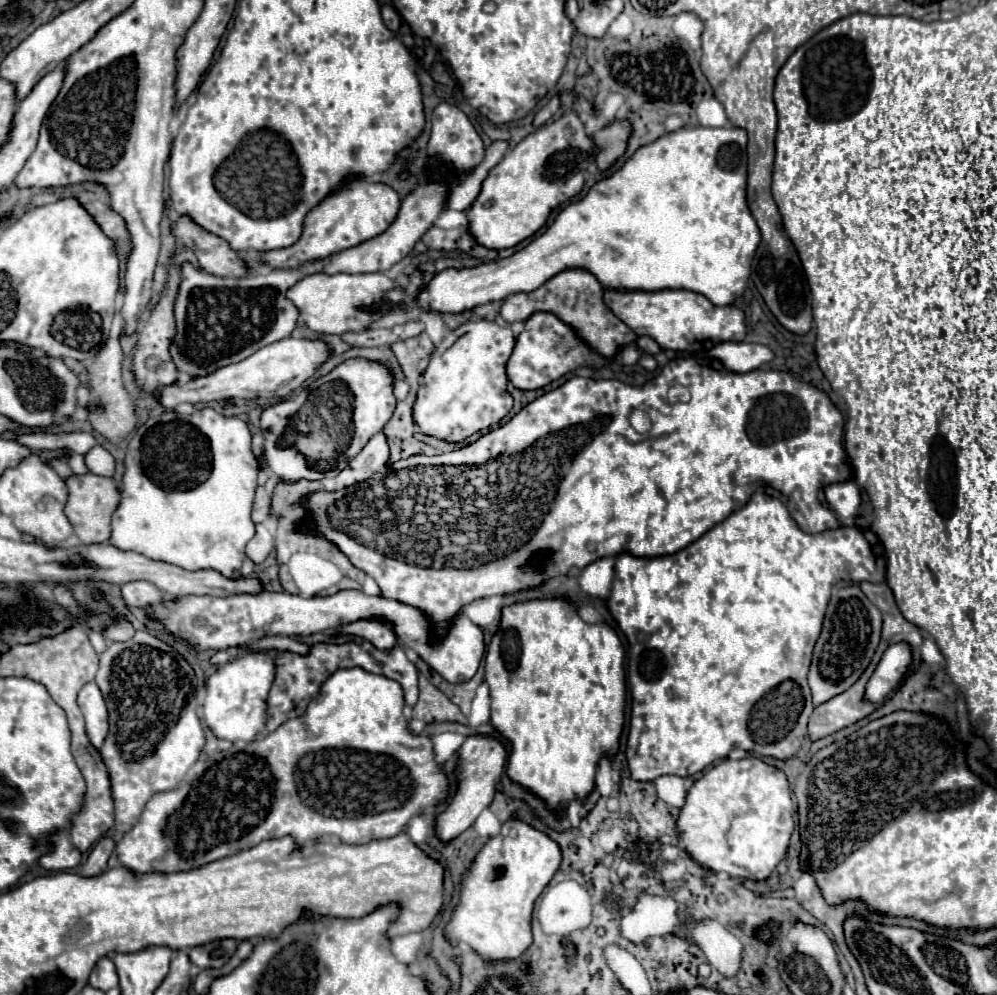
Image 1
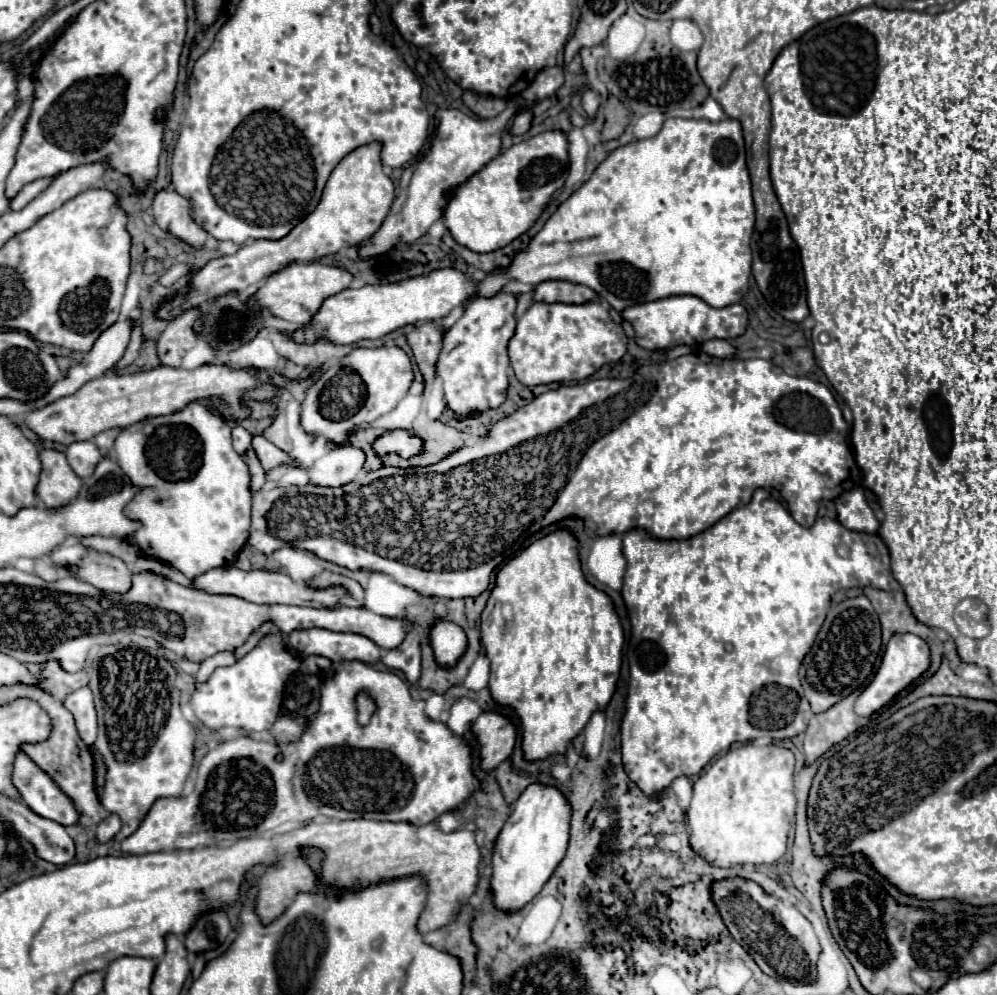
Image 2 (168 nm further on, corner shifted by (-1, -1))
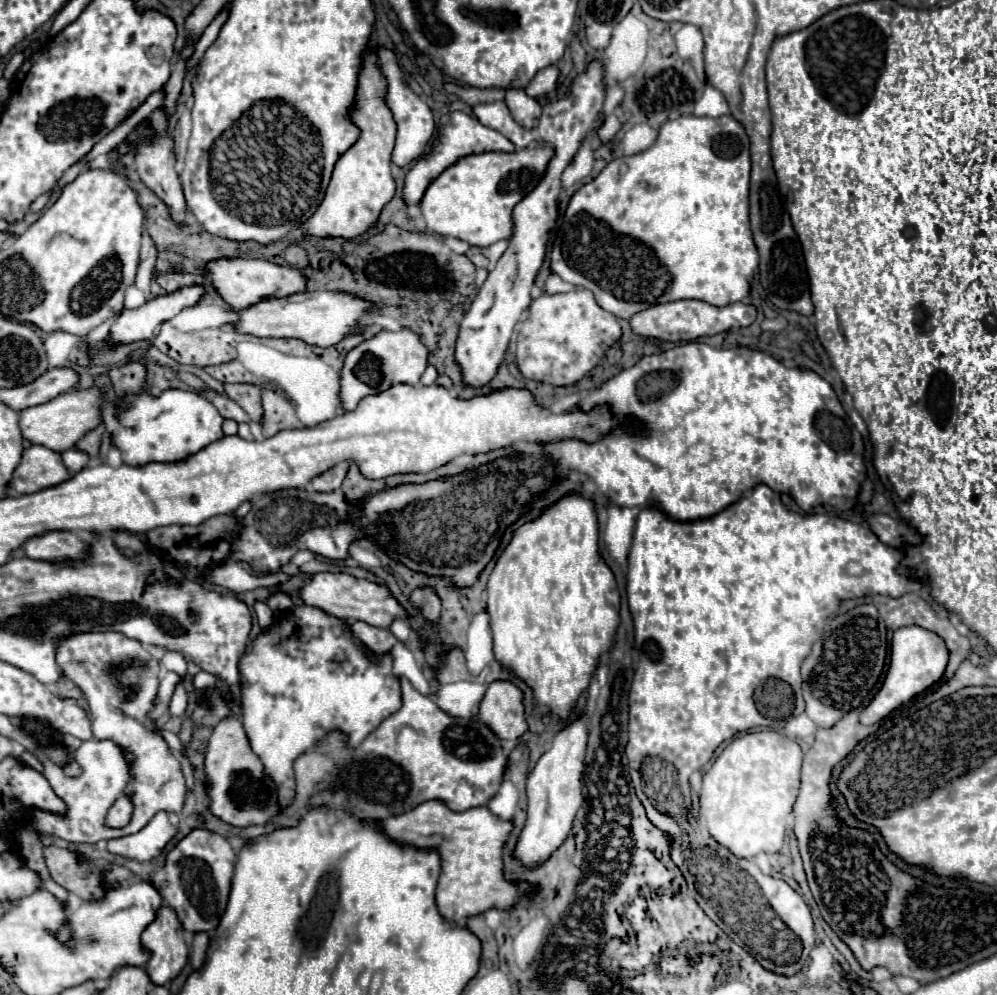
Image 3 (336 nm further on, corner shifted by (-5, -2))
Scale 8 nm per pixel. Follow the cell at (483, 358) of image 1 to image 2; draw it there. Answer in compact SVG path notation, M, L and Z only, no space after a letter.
M500 290L492 298L476 296L472 300L472 304L464 310L462 318L446 332L444 348L440 352L436 372L444 380L444 398L446 398L448 406L456 412L458 418L468 416L474 410L482 412L486 408L496 408L506 400L506 390L508 390L508 352L506 352L506 346L508 346L508 340L512 338L514 328L516 328L514 312L516 312L516 296L510 292Z

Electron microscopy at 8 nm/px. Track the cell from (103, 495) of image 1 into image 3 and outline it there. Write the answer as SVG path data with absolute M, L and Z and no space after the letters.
M32 445L32 449L26 449L22 455L22 463L10 483L10 493L36 493L36 489L60 485L60 481L68 481L68 477L70 473L62 463L60 453Z

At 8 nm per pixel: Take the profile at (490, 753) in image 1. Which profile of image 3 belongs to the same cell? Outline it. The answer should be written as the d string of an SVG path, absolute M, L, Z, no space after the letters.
M494 681L488 685L488 691L480 703L478 719L500 739L516 741L528 731L522 697L522 691L514 683Z

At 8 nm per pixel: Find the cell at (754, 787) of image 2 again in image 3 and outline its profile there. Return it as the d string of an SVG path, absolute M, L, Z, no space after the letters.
M754 731L736 737L704 773L700 815L708 833L742 859L752 859L758 853L778 853L784 845L788 815L798 797L800 765L800 745L776 731Z

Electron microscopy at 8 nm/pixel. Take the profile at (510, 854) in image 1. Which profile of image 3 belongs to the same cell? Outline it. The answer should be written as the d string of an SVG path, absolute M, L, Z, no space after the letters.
M572 721L568 727L556 733L554 745L548 753L540 757L534 771L528 775L526 783L526 823L518 835L514 857L528 869L534 869L548 861L552 853L566 841L572 821L584 803L582 797L582 771L584 771L584 751L586 751L586 721Z

